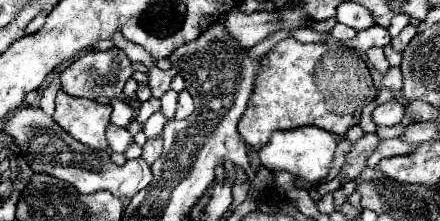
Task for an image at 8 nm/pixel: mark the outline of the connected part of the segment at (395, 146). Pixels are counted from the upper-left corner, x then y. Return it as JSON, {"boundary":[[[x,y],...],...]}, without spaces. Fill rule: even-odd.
{"boundary":[[[386,139],[386,141],[380,141],[378,147],[372,151],[372,155],[366,159],[366,165],[368,167],[376,167],[378,161],[382,157],[394,157],[394,155],[406,155],[406,153],[412,153],[416,147],[414,145],[408,145],[400,139]]]}

